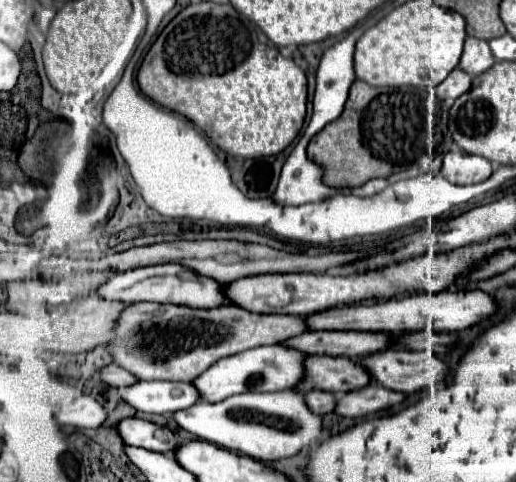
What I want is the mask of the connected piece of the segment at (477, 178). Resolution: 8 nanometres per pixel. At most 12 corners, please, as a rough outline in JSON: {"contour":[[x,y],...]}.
{"contour":[[448,152],[442,176],[452,184],[478,184],[492,174],[490,160]]}

